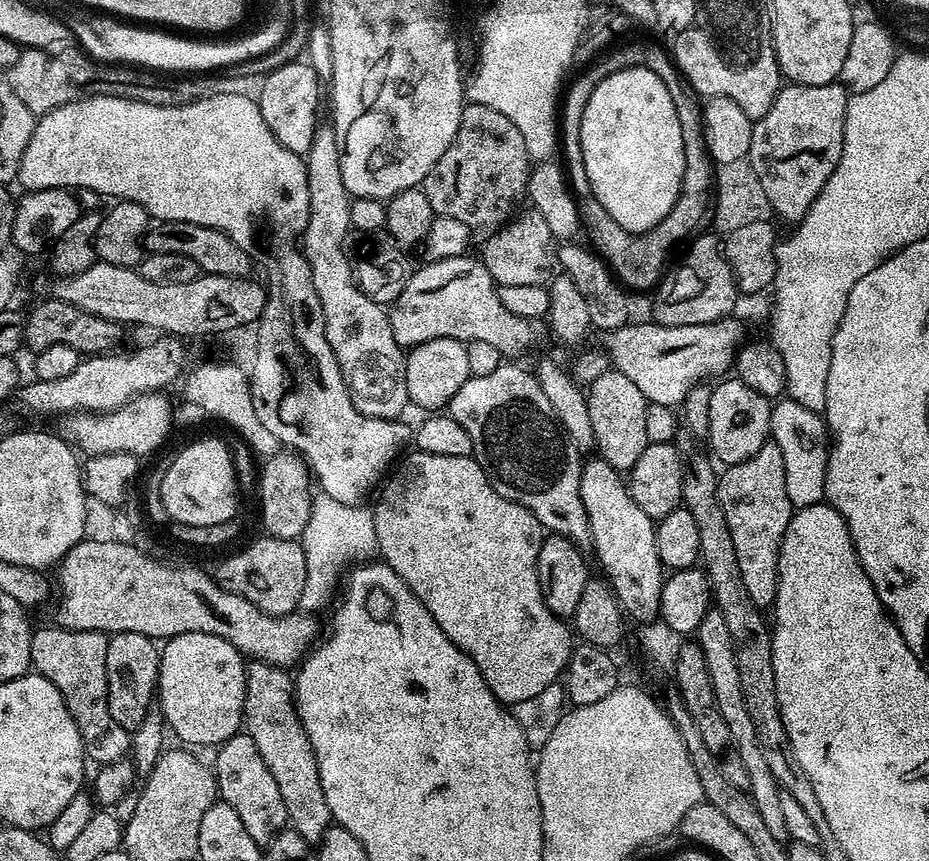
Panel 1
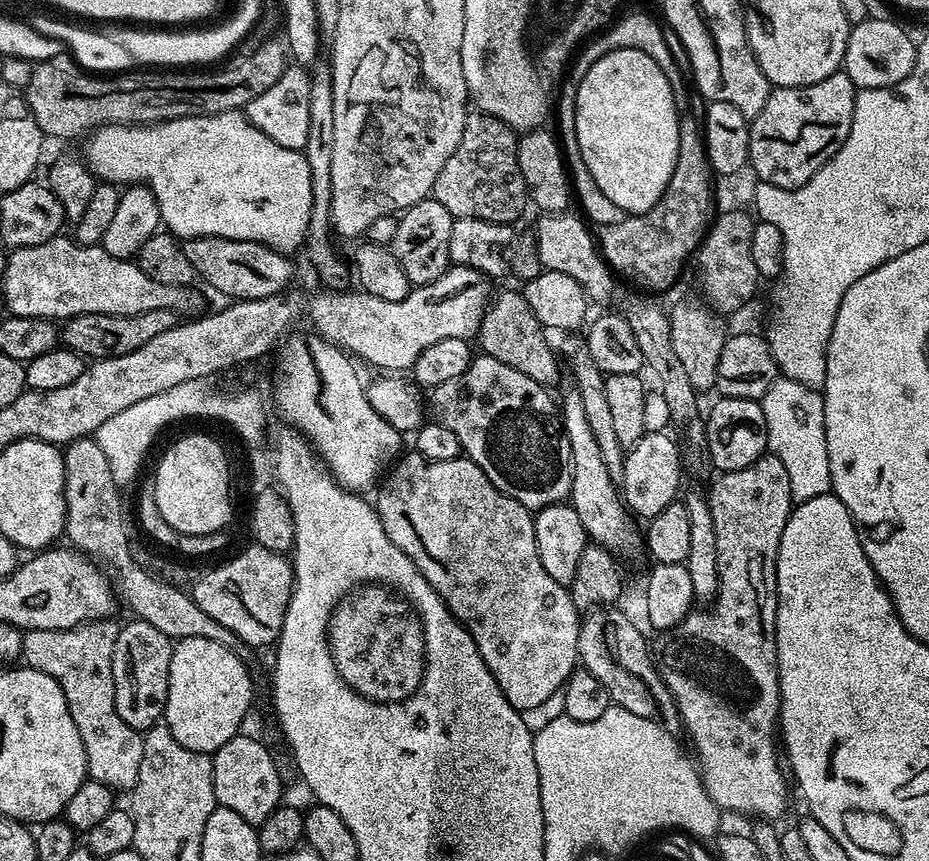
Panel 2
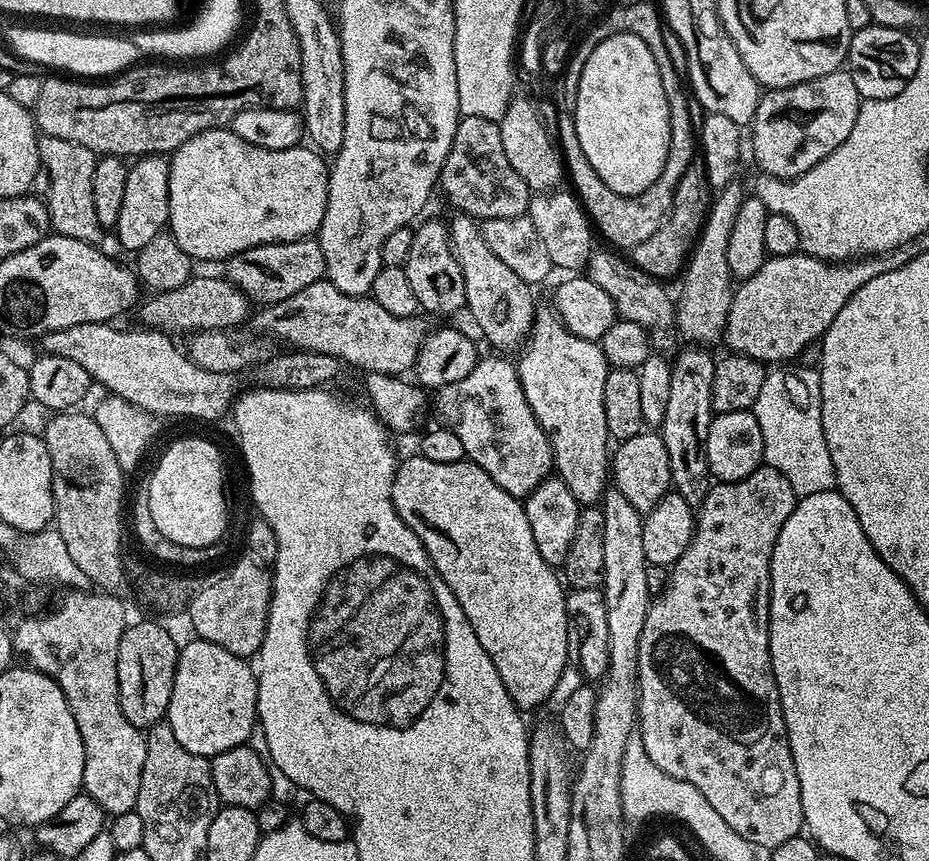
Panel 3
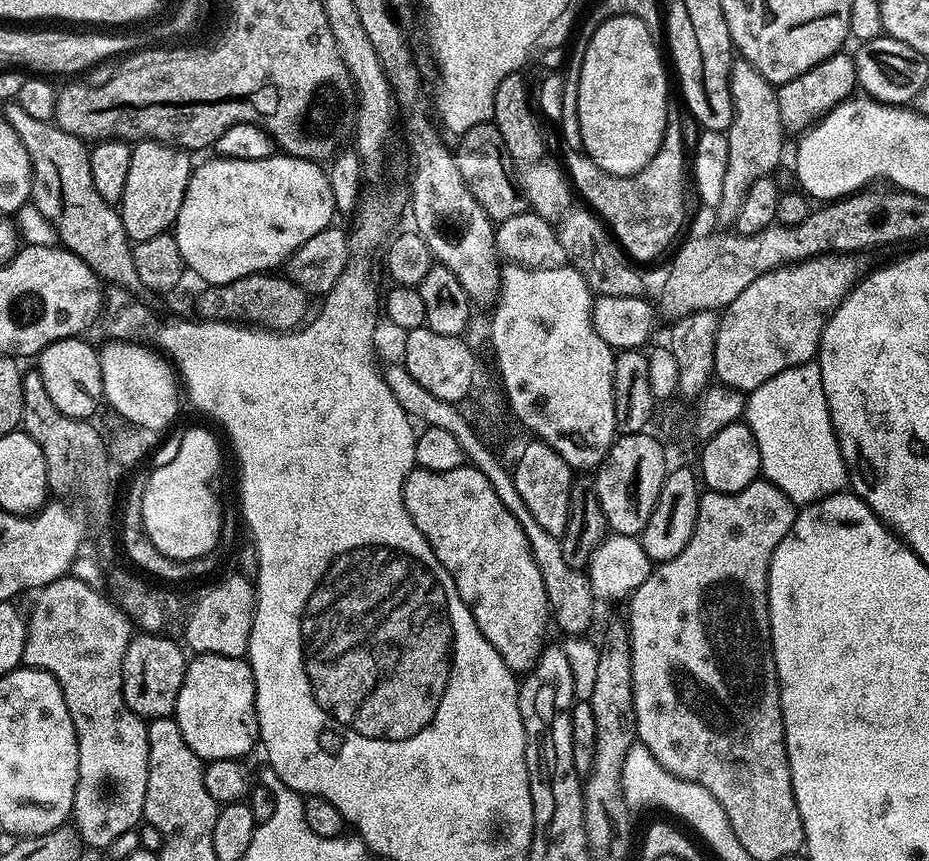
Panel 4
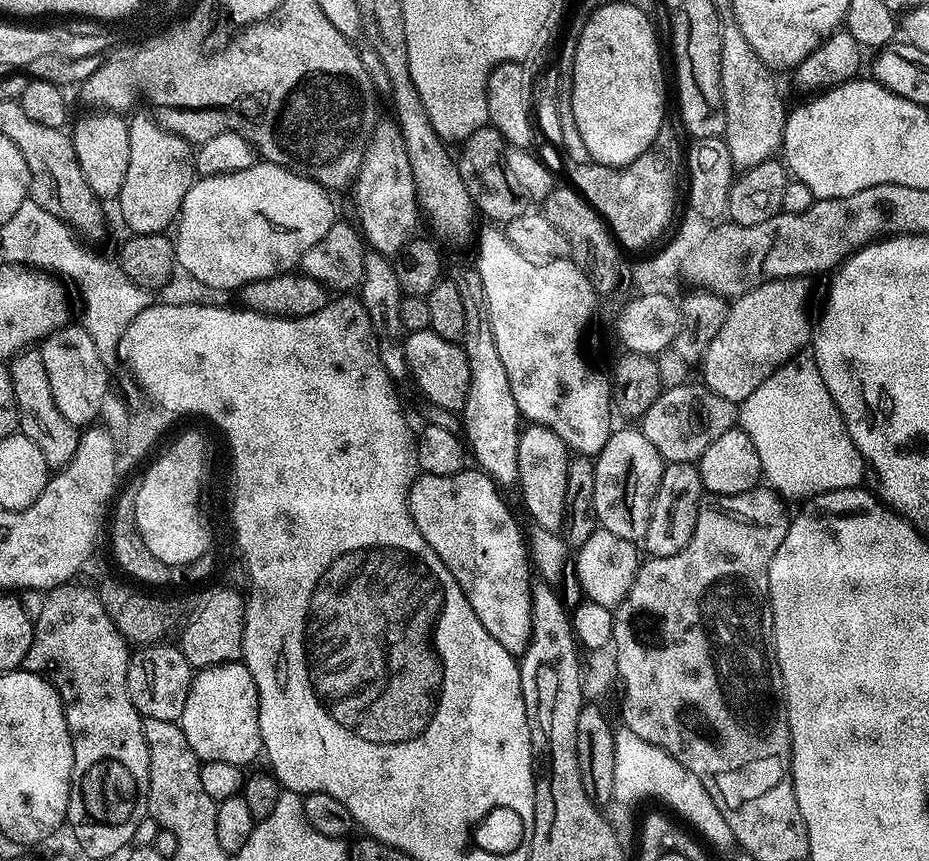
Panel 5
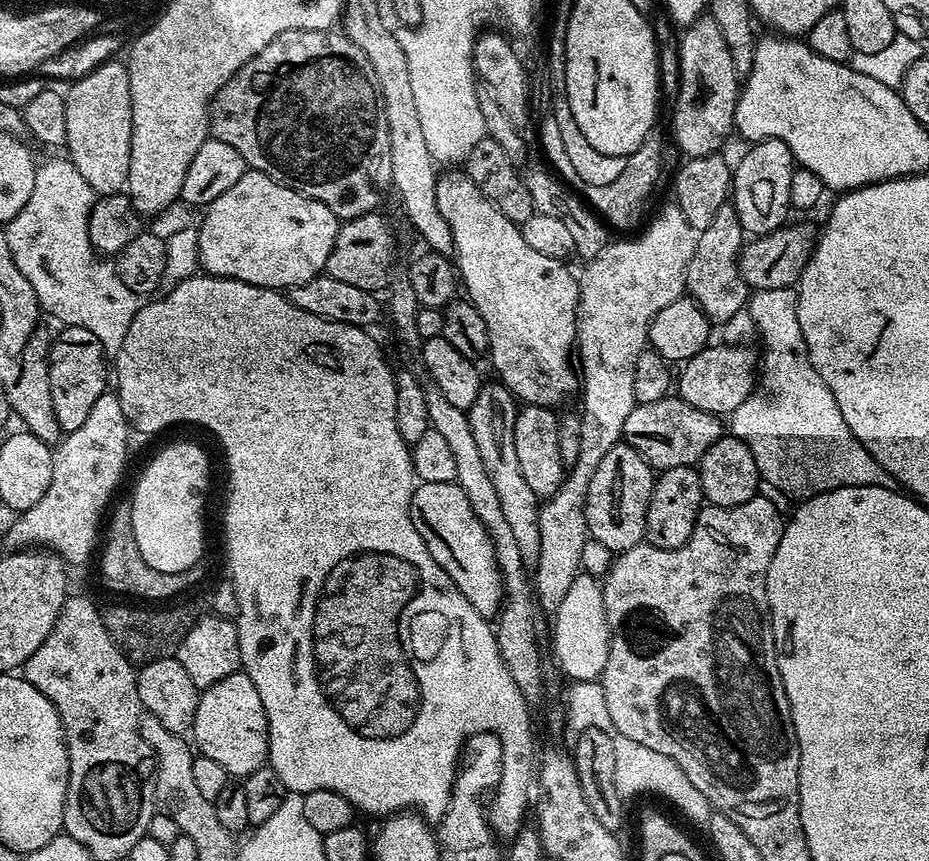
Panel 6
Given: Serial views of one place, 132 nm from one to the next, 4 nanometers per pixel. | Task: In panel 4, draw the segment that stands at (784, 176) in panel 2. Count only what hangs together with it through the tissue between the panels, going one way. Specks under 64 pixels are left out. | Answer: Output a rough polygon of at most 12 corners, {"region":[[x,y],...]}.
{"region":[[847,51],[776,88],[789,133],[803,133],[857,91]]}

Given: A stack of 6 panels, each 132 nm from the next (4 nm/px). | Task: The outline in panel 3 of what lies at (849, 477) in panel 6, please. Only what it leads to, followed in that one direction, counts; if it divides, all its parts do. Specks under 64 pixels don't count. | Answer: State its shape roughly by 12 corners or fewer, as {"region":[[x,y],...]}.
{"region":[[776,366],[750,411],[799,498],[833,491],[820,373]]}

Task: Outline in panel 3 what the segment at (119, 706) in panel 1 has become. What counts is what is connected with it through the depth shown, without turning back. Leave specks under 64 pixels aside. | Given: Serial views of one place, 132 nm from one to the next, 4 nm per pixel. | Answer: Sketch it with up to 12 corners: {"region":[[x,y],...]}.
{"region":[[162,625],[125,627],[122,714],[147,730],[167,717],[178,643]]}

